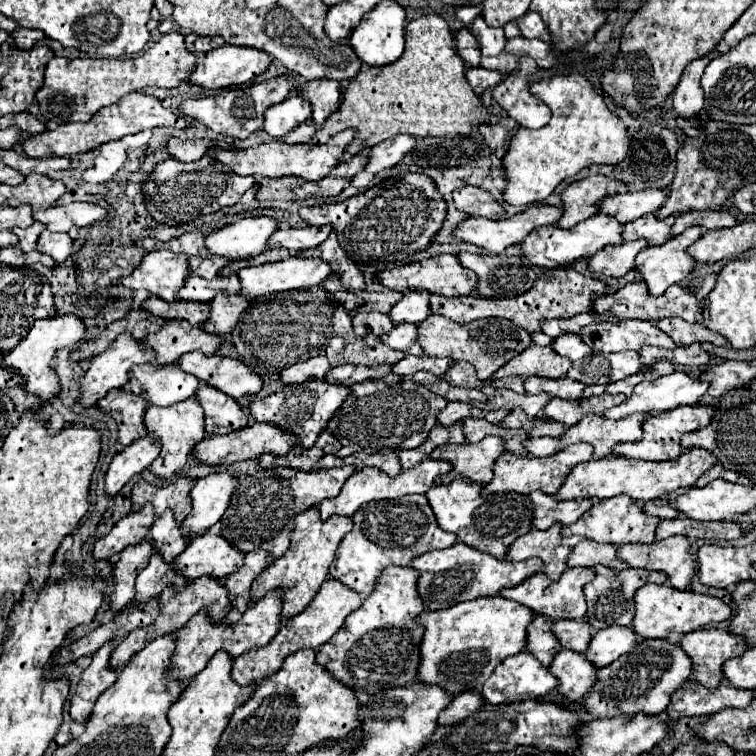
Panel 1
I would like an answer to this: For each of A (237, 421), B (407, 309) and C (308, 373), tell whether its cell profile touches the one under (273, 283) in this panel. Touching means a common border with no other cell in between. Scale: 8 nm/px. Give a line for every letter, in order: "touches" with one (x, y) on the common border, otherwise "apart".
A: apart
B: apart
C: apart

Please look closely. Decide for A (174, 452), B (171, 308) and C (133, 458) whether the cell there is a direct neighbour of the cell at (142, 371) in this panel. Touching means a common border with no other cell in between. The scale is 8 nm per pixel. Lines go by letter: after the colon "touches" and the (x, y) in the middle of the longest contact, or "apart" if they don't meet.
A: touches (171, 404)
B: apart
C: apart

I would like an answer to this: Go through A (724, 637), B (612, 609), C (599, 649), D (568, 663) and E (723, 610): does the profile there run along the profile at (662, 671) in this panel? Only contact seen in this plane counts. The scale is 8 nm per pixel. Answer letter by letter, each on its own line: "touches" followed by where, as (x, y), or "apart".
A: touches (689, 657)
B: apart
C: touches (620, 657)
D: touches (594, 684)
E: touches (652, 638)

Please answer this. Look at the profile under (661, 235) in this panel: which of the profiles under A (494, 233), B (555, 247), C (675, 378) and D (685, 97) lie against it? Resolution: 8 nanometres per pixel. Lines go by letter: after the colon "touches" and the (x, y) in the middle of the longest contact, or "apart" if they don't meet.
A: apart
B: touches (622, 233)
C: apart
D: apart

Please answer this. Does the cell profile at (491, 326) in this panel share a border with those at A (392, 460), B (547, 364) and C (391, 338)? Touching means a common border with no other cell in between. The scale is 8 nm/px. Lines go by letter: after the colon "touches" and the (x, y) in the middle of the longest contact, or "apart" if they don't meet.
A: apart
B: touches (510, 360)
C: touches (418, 341)

